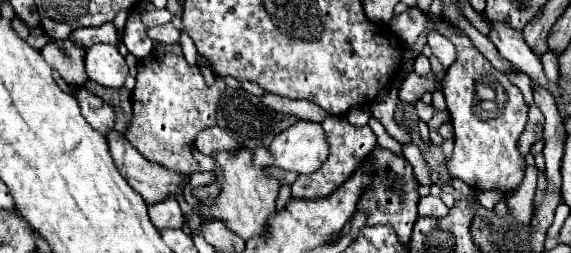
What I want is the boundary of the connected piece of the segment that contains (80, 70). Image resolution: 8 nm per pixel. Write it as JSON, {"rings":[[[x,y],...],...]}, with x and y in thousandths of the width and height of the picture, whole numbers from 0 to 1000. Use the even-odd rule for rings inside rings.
{"rings":[[[123,158],[81,174],[70,198],[70,213],[95,277],[102,277],[112,324],[123,332],[126,348],[144,340],[154,316],[147,277],[147,190],[130,182]]]}

